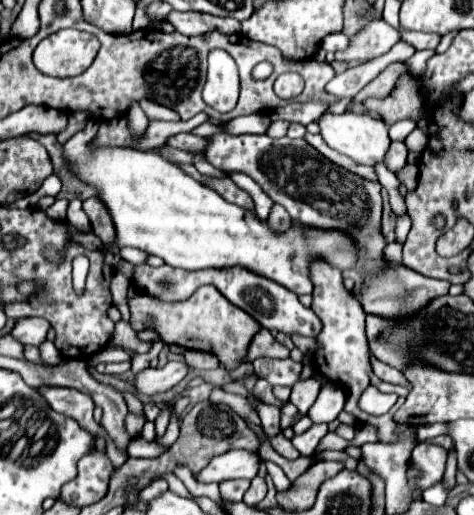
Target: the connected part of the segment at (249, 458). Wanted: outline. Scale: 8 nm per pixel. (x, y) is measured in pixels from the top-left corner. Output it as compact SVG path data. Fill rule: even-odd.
M229 450L209 462L209 466L197 474L199 482L223 482L231 478L247 478L253 480L259 470L259 454L249 450Z

